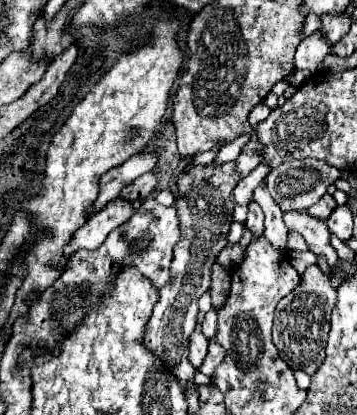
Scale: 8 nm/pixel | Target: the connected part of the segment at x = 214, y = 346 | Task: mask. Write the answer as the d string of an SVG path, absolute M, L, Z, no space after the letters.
M210 341L208 355L206 355L206 359L204 359L202 367L200 367L200 373L204 373L204 375L212 377L214 369L216 369L216 367L218 367L218 365L224 361L224 357L226 357L226 351L224 351L224 347L222 347L222 345L218 345L216 341Z

